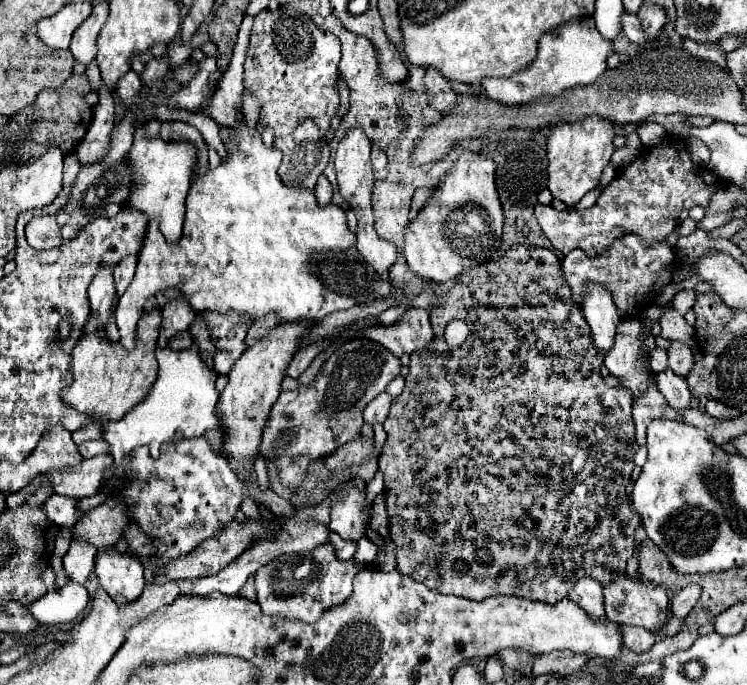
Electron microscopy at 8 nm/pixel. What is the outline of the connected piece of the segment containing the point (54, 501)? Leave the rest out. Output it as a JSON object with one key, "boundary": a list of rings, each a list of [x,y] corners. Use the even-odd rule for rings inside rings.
{"boundary":[[[54,494],[52,498],[48,498],[44,504],[44,510],[54,524],[62,528],[70,528],[70,530],[74,530],[76,522],[84,516],[84,512],[78,508],[76,498],[60,496],[60,494]]]}

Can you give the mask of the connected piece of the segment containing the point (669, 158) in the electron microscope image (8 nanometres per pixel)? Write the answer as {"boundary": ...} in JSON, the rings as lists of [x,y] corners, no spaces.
{"boundary":[[[666,136],[658,146],[648,148],[628,168],[624,168],[622,174],[604,188],[592,208],[558,212],[552,206],[536,204],[536,218],[544,236],[564,256],[576,248],[586,250],[590,256],[600,256],[626,234],[638,234],[646,244],[662,242],[672,234],[680,210],[692,206],[706,208],[720,186],[720,178],[714,178],[706,167],[692,162],[684,140]]]}

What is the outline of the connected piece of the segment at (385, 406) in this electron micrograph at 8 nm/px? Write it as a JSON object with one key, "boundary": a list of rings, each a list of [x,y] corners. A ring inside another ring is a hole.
{"boundary":[[[382,392],[378,394],[366,408],[364,408],[364,420],[368,424],[374,424],[374,422],[384,422],[386,416],[388,416],[388,410],[390,410],[390,402],[392,402],[392,396],[388,392]]]}

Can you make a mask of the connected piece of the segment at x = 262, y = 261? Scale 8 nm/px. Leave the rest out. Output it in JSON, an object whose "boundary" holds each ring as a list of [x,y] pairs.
{"boundary":[[[246,120],[230,126],[236,140],[236,152],[228,152],[226,160],[216,166],[216,172],[194,174],[192,188],[186,198],[186,220],[182,238],[176,244],[168,244],[164,234],[158,230],[158,222],[152,220],[146,228],[142,248],[138,252],[138,266],[132,284],[118,300],[116,322],[120,330],[120,344],[124,348],[134,346],[136,322],[142,314],[146,298],[170,286],[180,288],[194,310],[212,312],[248,312],[250,316],[264,316],[276,312],[280,322],[294,320],[322,320],[336,310],[348,310],[354,304],[370,302],[374,298],[392,292],[390,282],[382,280],[372,268],[366,266],[356,250],[356,236],[348,230],[346,212],[336,206],[320,206],[314,192],[302,186],[286,186],[278,176],[282,152],[268,148],[262,142],[258,128],[250,128]]]}

